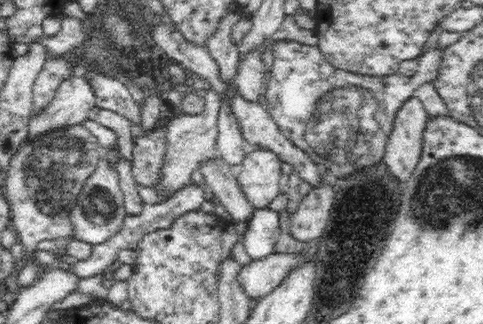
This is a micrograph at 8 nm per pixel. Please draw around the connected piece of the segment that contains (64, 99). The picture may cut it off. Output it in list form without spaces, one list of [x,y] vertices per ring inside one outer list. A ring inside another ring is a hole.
[[[76,69],[68,80],[60,84],[50,104],[30,117],[29,140],[58,128],[81,125],[94,106],[95,96],[91,86],[83,73]]]

